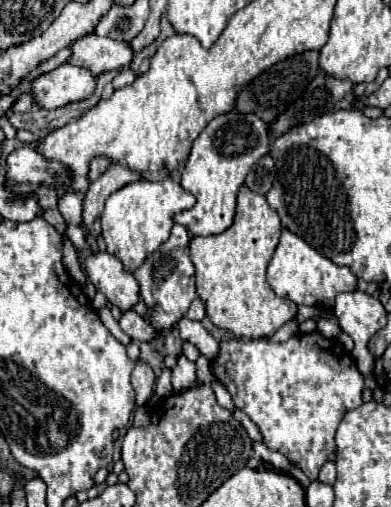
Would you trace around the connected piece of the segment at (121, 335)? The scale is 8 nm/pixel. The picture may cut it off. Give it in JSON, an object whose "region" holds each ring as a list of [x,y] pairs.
{"region":[[[106,306],[103,309],[98,310],[97,313],[102,323],[107,327],[107,329],[109,329],[111,334],[118,341],[120,341],[124,345],[127,345],[129,341],[131,341],[131,338],[122,331],[122,329],[118,325],[118,322],[113,318],[111,309],[109,307]]]}

